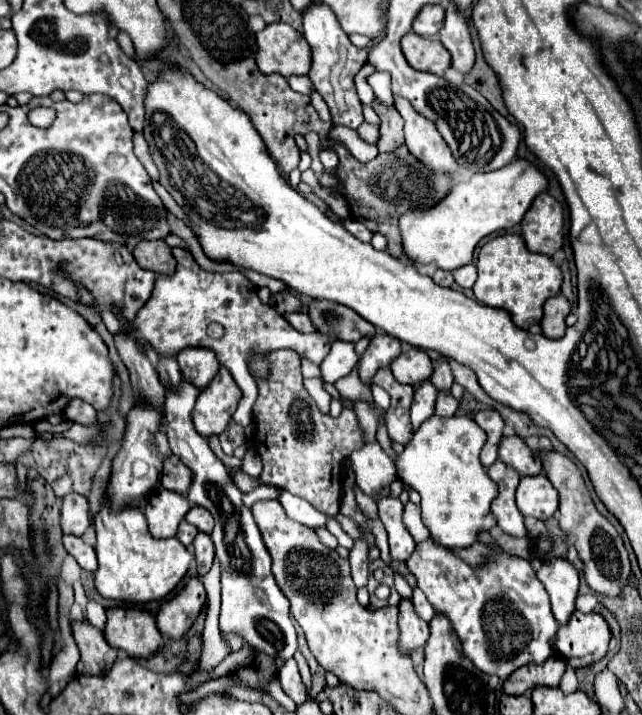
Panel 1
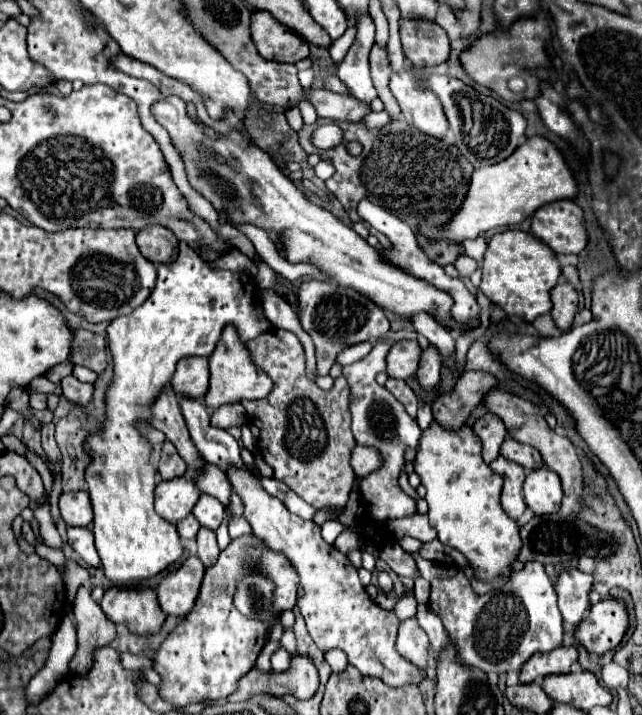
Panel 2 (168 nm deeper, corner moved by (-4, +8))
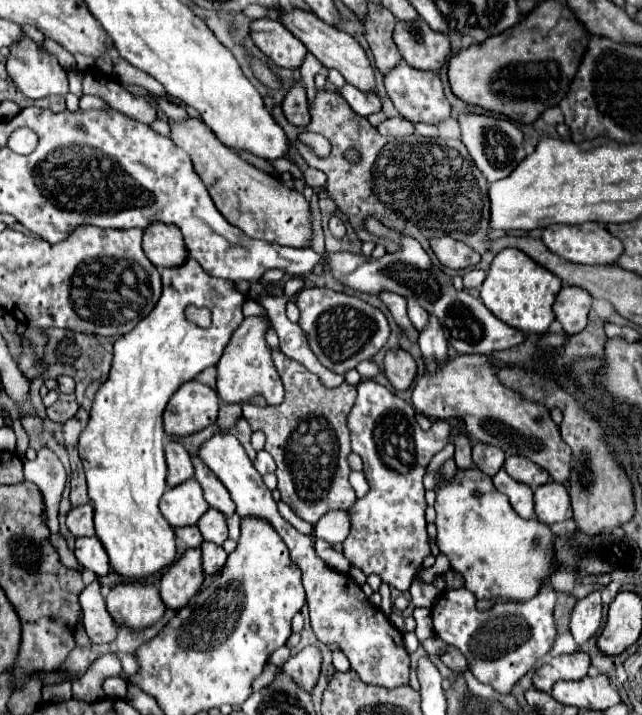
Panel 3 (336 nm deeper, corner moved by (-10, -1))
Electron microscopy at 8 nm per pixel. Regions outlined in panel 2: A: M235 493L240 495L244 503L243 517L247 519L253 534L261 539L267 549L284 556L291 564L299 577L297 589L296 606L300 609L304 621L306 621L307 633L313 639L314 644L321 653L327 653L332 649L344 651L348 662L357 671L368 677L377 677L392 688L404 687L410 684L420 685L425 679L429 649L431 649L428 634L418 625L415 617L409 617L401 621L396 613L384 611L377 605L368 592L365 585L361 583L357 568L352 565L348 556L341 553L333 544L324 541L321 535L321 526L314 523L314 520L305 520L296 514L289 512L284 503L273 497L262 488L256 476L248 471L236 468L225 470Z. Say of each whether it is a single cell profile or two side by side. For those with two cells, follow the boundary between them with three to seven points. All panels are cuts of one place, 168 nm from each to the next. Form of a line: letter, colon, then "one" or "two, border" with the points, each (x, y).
A: two, border (401, 621), (398, 624), (394, 646), (403, 656), (423, 671)

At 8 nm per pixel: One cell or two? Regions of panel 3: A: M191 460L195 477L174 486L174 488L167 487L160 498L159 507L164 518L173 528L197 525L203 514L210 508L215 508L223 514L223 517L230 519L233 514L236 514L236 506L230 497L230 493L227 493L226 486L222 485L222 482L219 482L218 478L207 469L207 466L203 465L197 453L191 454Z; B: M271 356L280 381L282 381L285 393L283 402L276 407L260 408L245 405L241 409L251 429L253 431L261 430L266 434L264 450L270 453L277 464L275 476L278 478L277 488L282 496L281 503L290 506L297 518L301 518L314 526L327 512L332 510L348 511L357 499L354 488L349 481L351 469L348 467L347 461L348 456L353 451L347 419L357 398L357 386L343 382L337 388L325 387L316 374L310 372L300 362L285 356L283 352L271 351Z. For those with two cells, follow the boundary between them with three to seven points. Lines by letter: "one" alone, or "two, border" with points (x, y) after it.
A: two, border (195, 477), (201, 487), (203, 498), (210, 507)
B: one

